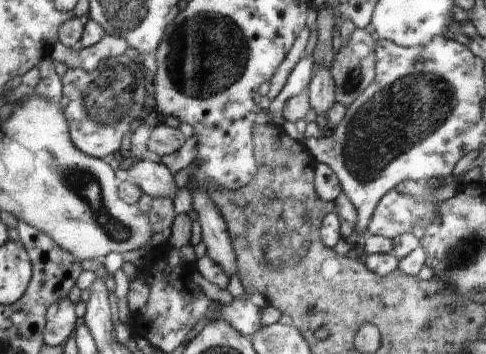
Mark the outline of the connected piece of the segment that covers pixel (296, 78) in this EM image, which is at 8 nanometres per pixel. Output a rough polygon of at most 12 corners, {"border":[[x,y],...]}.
{"border":[[312,58],[300,59],[288,81],[272,101],[269,111],[282,125],[282,106],[308,89]]}

